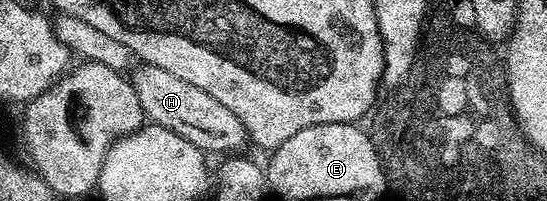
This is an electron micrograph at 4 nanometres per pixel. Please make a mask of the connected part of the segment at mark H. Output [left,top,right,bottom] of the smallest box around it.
[129,63,249,154]

